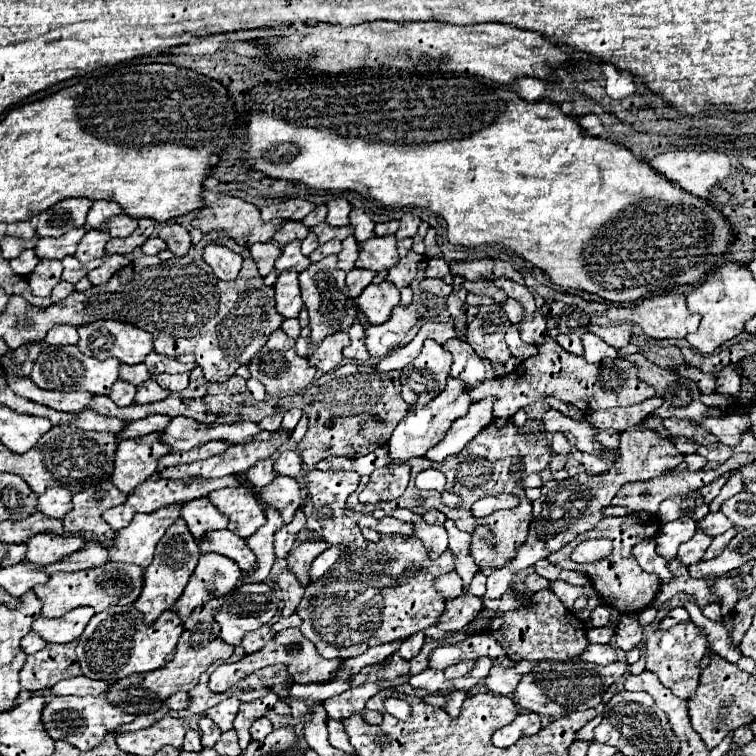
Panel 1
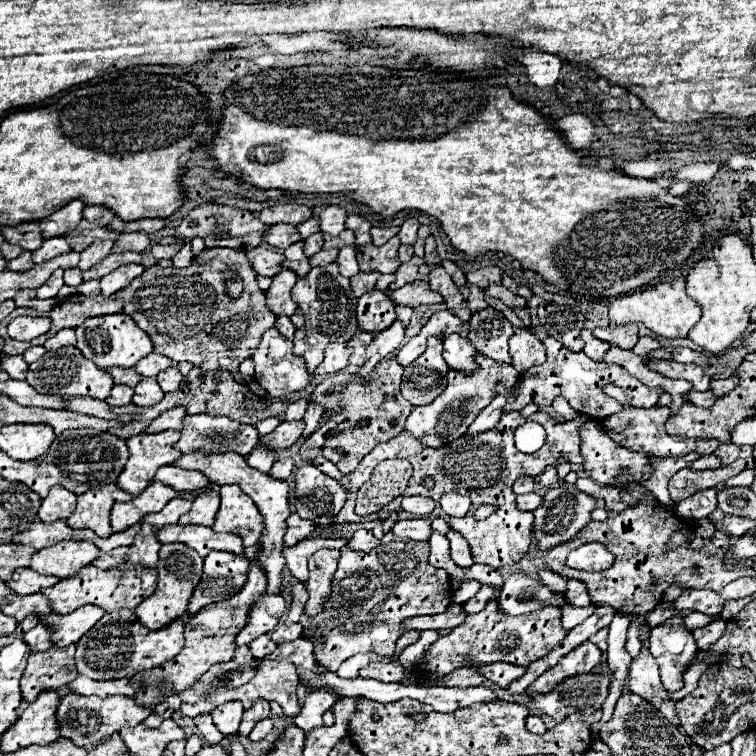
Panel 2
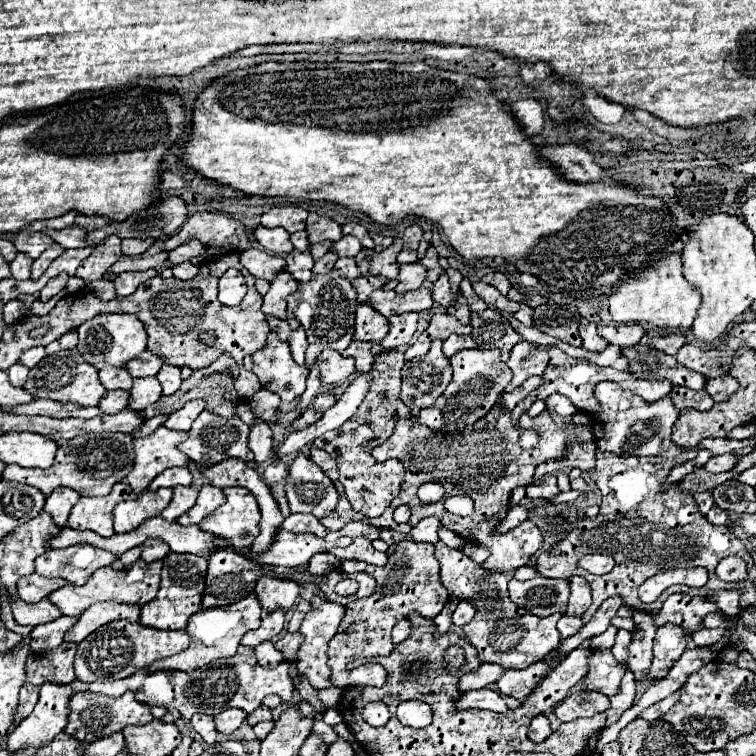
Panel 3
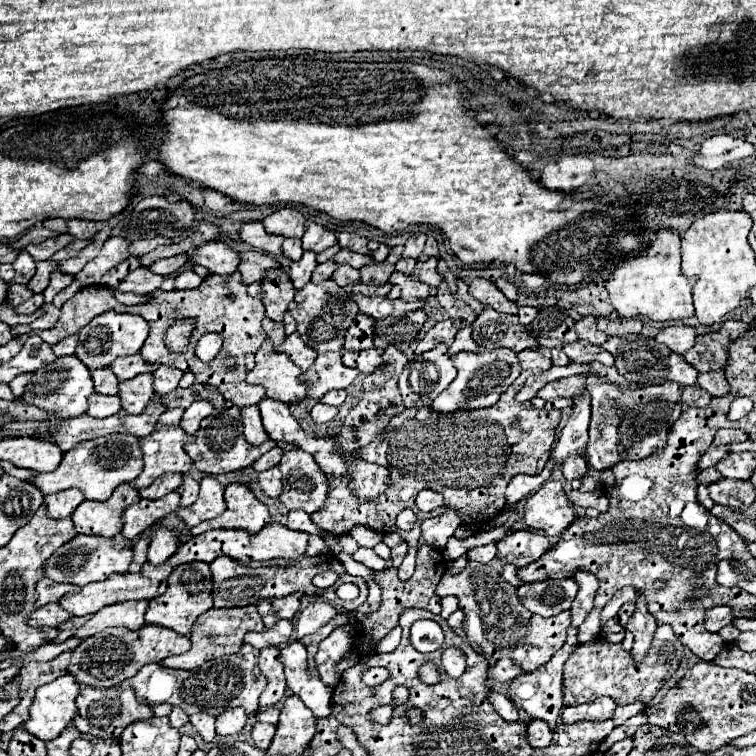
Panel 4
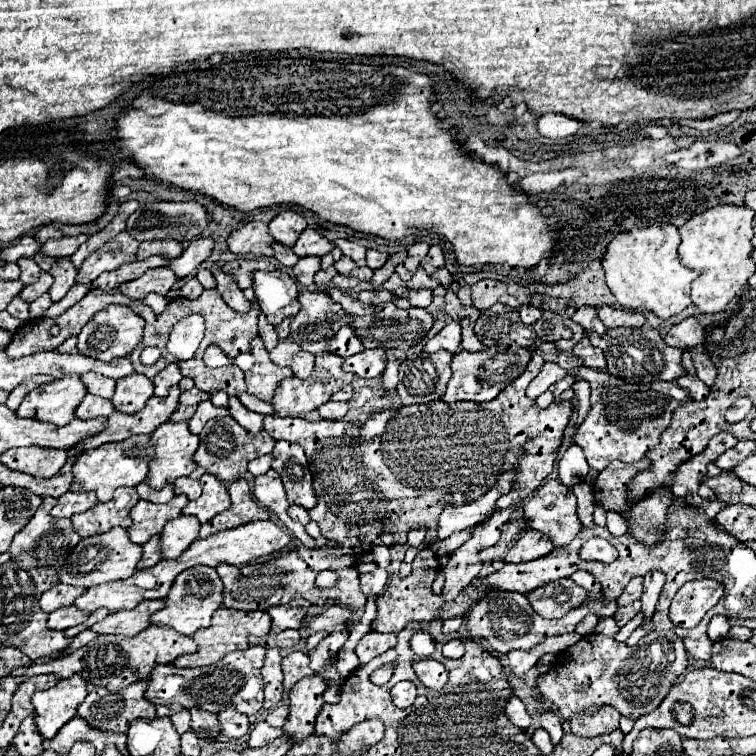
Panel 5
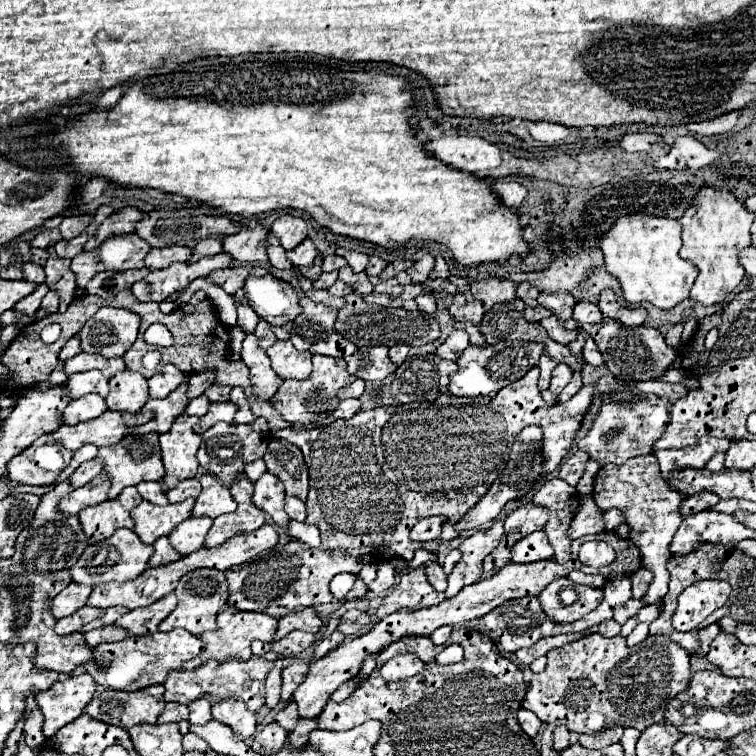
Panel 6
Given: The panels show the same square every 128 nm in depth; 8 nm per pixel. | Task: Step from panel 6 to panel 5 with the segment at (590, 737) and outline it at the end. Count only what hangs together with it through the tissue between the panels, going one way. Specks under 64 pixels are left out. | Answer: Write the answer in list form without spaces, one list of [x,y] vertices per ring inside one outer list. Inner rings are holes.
[[[604,704],[596,712],[576,712],[570,720],[570,728],[578,736],[598,736],[604,732],[612,732],[618,726],[620,714],[616,708]]]

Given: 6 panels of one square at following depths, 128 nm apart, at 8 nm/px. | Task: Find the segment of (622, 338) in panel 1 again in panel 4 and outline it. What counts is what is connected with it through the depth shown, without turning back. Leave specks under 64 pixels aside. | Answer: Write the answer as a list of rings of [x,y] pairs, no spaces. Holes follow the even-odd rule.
[[[598,318],[598,330],[602,330],[606,336],[628,336],[628,334],[640,334],[642,322],[640,320],[606,320]]]

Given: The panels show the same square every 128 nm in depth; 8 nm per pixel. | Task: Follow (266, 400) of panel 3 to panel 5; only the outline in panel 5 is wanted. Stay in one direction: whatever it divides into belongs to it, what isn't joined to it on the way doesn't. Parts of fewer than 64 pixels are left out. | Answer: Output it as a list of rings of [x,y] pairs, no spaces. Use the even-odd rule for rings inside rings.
[[[534,354],[528,362],[524,374],[516,378],[516,382],[508,384],[498,398],[486,404],[472,404],[472,402],[454,402],[444,404],[442,400],[424,404],[424,406],[404,406],[400,410],[386,410],[378,412],[368,418],[364,424],[356,422],[308,422],[304,418],[280,418],[278,414],[264,416],[264,430],[274,440],[292,440],[300,444],[308,456],[312,474],[314,474],[314,488],[318,496],[316,508],[310,510],[310,518],[318,524],[323,536],[328,540],[338,542],[338,548],[318,548],[310,550],[312,554],[286,554],[280,560],[278,574],[268,576],[246,576],[240,566],[220,564],[216,566],[218,576],[222,578],[224,592],[222,592],[222,606],[234,610],[266,610],[268,606],[286,604],[294,598],[306,598],[312,604],[326,604],[328,600],[340,602],[348,608],[362,608],[366,604],[364,594],[352,592],[350,588],[344,590],[320,590],[314,586],[316,574],[320,570],[338,570],[346,566],[354,566],[362,552],[372,550],[378,544],[392,546],[392,544],[406,544],[406,534],[416,522],[432,522],[432,536],[436,536],[436,520],[440,516],[440,508],[444,504],[468,504],[474,502],[478,496],[486,494],[492,484],[500,480],[500,476],[508,470],[516,470],[517,478],[513,489],[502,495],[496,502],[497,509],[504,509],[512,505],[520,505],[527,496],[534,492],[540,482],[553,470],[556,450],[562,442],[564,428],[572,414],[570,402],[554,404],[550,408],[538,408],[534,400],[528,400],[524,390],[532,378],[538,376],[540,368],[544,366],[544,358]]]

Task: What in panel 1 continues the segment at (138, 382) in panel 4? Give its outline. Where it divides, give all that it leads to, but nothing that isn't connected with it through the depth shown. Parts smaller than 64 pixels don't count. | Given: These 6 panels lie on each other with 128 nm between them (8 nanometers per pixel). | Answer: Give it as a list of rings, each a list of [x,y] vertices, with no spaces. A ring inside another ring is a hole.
[[[152,378],[146,380],[144,384],[138,386],[138,392],[136,392],[136,404],[152,404],[152,402],[158,402],[158,400],[164,400],[168,398],[170,392],[160,388]]]

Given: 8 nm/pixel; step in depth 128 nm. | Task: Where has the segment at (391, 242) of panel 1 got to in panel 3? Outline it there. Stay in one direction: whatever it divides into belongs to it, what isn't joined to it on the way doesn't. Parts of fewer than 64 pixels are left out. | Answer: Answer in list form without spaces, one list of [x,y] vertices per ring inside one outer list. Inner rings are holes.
[[[400,238],[394,240],[392,246],[388,246],[382,252],[374,252],[374,250],[360,250],[356,254],[356,264],[362,272],[362,276],[384,276],[384,278],[396,278],[398,276],[398,262],[396,256],[402,250],[402,242]]]

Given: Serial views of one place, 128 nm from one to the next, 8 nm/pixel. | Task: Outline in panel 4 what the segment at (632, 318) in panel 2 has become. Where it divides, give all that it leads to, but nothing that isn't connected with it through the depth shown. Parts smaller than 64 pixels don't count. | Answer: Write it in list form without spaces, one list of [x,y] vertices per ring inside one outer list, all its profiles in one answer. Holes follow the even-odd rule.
[[[660,230],[656,240],[636,258],[616,264],[606,282],[610,302],[620,318],[650,318],[656,322],[686,320],[694,316],[692,286],[696,280],[680,272],[680,236],[670,230]]]

